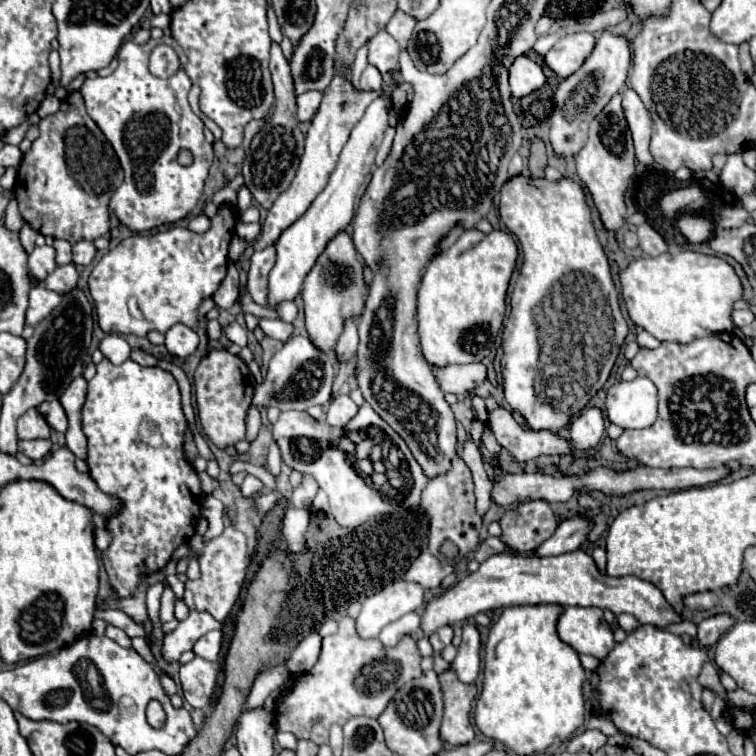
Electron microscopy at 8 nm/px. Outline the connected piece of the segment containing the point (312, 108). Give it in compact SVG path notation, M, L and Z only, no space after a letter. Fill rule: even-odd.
M307 91L307 93L301 93L297 97L297 119L301 123L305 121L311 121L315 111L319 109L319 101L321 101L321 93L319 91Z

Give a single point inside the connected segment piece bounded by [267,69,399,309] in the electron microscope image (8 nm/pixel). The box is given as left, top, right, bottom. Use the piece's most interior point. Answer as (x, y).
(298, 248)

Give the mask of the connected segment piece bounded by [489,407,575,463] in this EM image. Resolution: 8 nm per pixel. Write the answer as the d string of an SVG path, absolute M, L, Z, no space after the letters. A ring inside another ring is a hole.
M497 407L489 413L489 425L499 441L519 463L539 455L573 455L573 445L559 433L551 431L525 431L511 415L509 409Z

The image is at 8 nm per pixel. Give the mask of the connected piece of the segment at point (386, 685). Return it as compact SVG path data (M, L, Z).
M343 617L335 635L323 639L323 649L315 667L297 675L291 691L283 693L275 711L279 731L289 731L297 739L307 739L317 745L329 741L331 725L345 725L349 719L365 715L379 717L401 685L421 675L421 655L415 639L405 637L397 647L387 649L381 641L363 641L355 633L355 621Z

